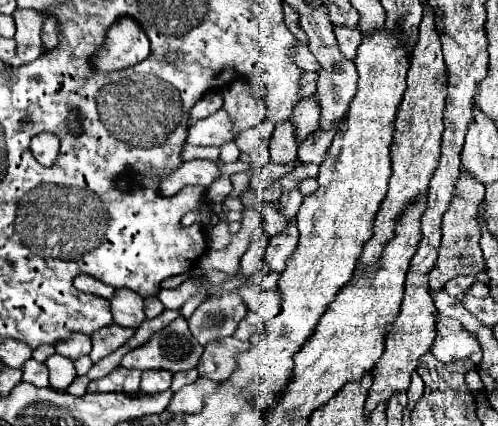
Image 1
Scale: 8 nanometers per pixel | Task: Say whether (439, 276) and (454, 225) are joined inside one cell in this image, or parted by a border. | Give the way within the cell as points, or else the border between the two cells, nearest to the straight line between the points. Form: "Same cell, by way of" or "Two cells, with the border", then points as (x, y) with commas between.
Same cell, by way of (441, 277)

